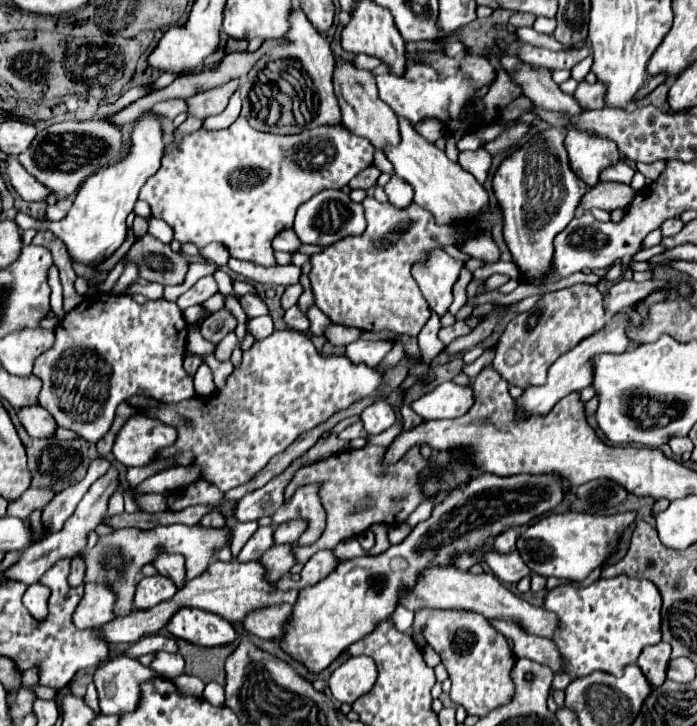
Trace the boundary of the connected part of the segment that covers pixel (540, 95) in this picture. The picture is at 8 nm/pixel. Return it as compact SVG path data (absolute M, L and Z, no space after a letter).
M525 64L517 72L511 72L511 78L523 88L523 94L543 110L553 110L569 118L575 118L583 110L577 98L559 90L559 86L551 80L551 72L535 72L529 64Z

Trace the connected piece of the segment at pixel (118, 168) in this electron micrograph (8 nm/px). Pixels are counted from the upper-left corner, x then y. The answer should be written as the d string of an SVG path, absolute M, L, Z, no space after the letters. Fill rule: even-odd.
M149 114L145 118L139 118L133 132L131 132L131 148L125 160L117 162L115 166L109 166L105 170L99 170L97 174L89 176L81 188L77 190L75 202L67 216L63 220L51 222L51 220L39 220L29 214L19 212L15 222L19 228L35 228L35 230L51 230L57 238L61 238L67 246L67 252L73 262L97 268L99 262L105 262L125 240L127 234L127 216L133 210L137 196L141 192L141 186L159 170L161 158L163 158L163 136L161 136L161 124L157 116Z

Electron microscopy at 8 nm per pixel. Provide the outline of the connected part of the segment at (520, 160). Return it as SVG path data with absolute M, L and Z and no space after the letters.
M549 128L503 160L493 176L493 190L503 208L503 236L521 268L523 280L541 278L551 270L553 238L571 222L575 208L587 186L569 170L567 150L563 146L565 130Z

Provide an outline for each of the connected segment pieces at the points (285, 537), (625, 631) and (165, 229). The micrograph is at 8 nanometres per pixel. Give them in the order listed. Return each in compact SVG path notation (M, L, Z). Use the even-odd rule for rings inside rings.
M297 518L295 522L283 522L281 526L275 528L275 542L283 544L283 542L297 542L299 534L305 532L305 522L301 522L301 518Z
M615 576L615 578L599 578L597 582L585 588L577 588L571 584L557 586L547 594L545 608L559 616L561 628L555 636L555 644L565 658L567 672L571 672L573 676L585 676L593 670L621 676L623 666L635 664L645 646L661 642L661 614L659 614L661 594L657 586L653 586L653 582L649 580Z
M151 218L149 220L149 230L147 232L153 234L155 238L159 238L165 244L169 244L171 242L171 236L173 236L173 230L169 228L169 224L163 222L163 220L159 220L159 218Z

